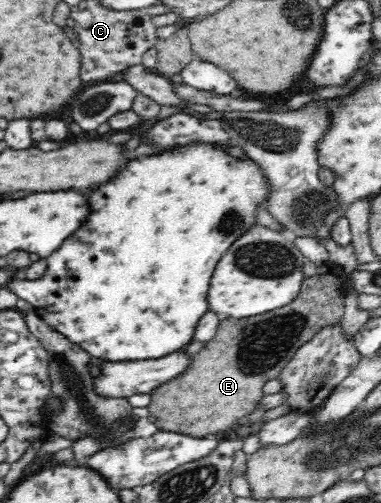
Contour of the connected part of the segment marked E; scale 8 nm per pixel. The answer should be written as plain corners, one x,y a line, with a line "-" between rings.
324,263
315,275
304,277
300,292
289,305
283,305
281,309
273,309
269,313
261,313
257,317
249,317
241,321
235,321
235,319
221,321
215,337
197,355
191,357
187,371
151,391
149,421
153,421
163,431
179,431
179,433
195,437
220,436
229,429
229,425
242,422
264,396
261,392
263,385
271,379
276,379
297,349
306,344
320,330
320,327
330,326
343,319
346,281
346,274
343,274
338,267
333,263

